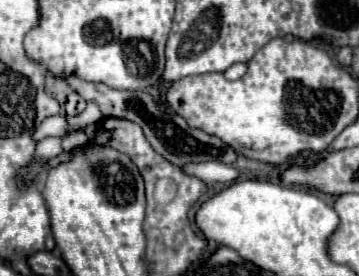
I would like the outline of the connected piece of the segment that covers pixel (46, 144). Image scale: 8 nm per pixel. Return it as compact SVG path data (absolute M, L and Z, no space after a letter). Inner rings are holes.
M48 137L48 139L42 139L36 147L36 157L44 157L44 159L50 159L50 157L56 157L58 153L62 151L60 147L60 139L56 137Z

